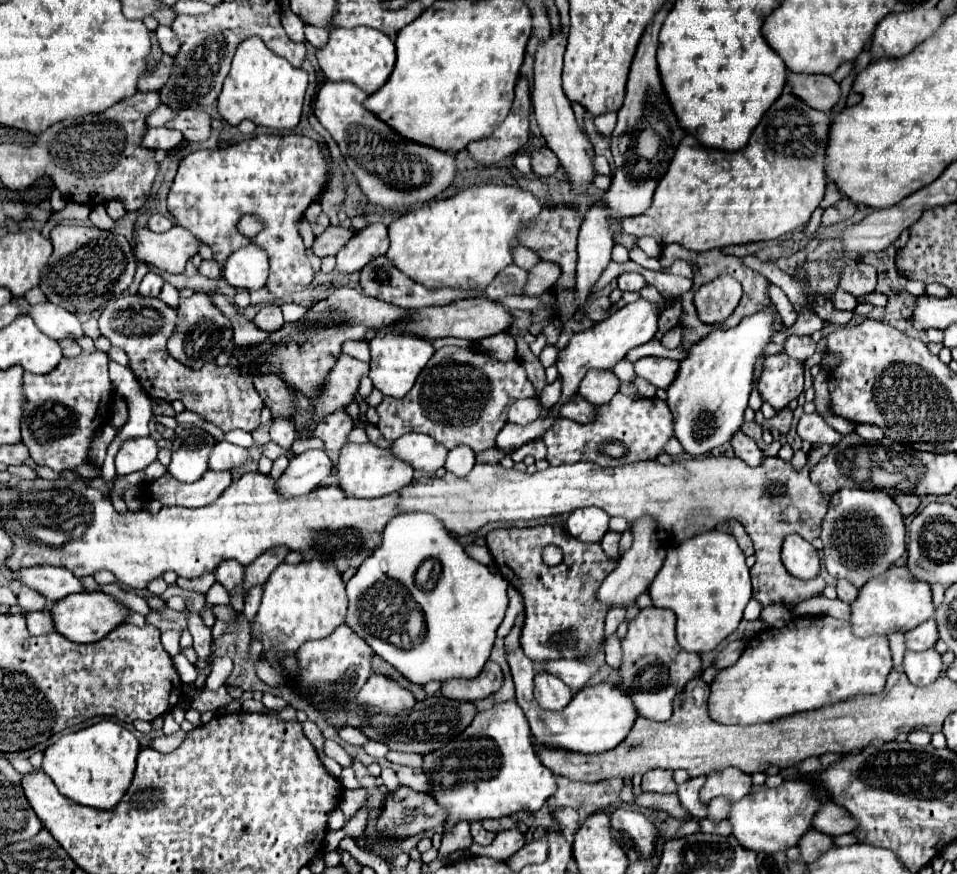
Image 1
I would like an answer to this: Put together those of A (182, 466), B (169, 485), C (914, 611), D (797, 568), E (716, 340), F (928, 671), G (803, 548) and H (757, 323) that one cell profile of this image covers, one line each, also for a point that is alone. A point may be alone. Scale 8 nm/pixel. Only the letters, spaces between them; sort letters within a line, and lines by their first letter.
A
B
C
D G
E H
F

